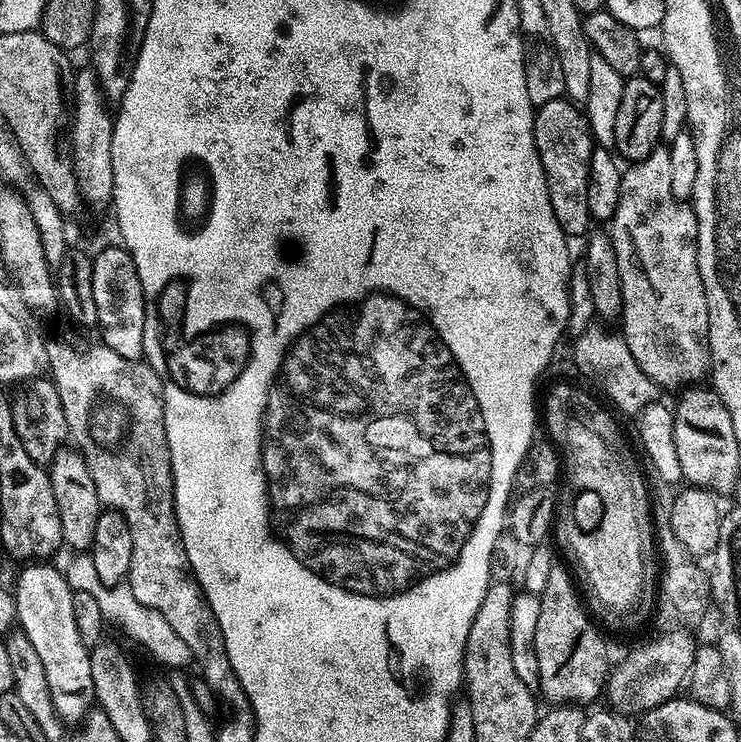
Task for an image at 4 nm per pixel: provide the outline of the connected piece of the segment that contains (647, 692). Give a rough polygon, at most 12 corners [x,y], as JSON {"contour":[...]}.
{"contour":[[674,628],[606,681],[617,713],[647,714],[685,687],[698,647]]}

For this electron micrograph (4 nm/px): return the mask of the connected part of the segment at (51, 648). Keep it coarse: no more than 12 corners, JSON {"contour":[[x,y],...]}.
{"contour":[[48,562],[21,567],[16,618],[42,657],[54,710],[93,707],[73,590]]}

